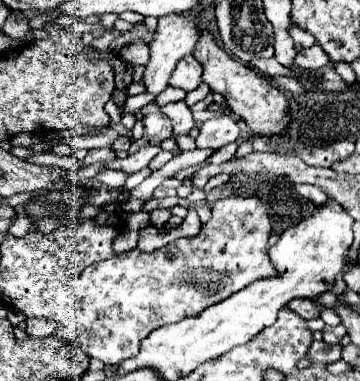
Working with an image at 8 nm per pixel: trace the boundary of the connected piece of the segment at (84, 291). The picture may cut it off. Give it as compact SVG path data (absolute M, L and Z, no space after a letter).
M228 196L212 206L212 220L202 226L200 234L194 238L178 238L164 248L144 254L138 248L126 254L116 254L104 262L88 266L78 278L72 280L66 300L66 308L82 310L84 326L64 326L74 332L76 342L82 352L90 358L102 360L104 364L120 364L126 358L138 354L140 342L156 328L172 322L180 322L186 316L200 314L212 304L222 302L234 292L246 288L254 280L274 278L276 270L268 258L268 238L270 238L270 218L268 204L256 196Z

